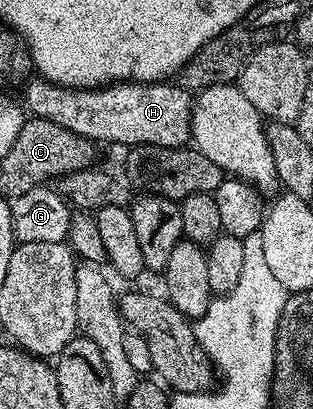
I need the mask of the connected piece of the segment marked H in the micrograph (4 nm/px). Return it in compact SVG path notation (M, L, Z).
M34 78L25 85L26 104L30 107L29 115L31 117L39 116L48 122L56 122L56 126L64 126L64 130L72 130L72 134L83 136L89 140L102 144L134 144L130 146L149 146L152 148L181 148L191 143L190 135L190 117L192 115L192 96L186 89L181 88L176 82L159 82L156 84L135 84L133 82L119 82L117 84L108 84L101 88L61 88L59 84L53 84L41 78Z

